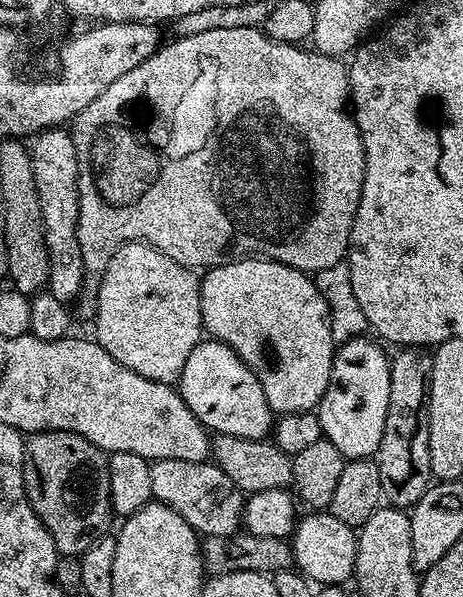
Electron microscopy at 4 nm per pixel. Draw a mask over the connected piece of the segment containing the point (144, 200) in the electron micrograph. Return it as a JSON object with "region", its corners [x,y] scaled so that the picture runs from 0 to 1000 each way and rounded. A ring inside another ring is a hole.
{"region":[[[553,44],[464,47],[464,54],[430,54],[421,60],[404,60],[402,64],[376,62],[371,69],[359,69],[341,77],[333,90],[317,94],[317,101],[309,101],[309,107],[300,107],[300,114],[283,114],[283,121],[270,122],[268,127],[257,127],[257,134],[248,134],[248,141],[240,141],[240,147],[231,147],[231,154],[205,161],[205,168],[197,168],[197,174],[188,174],[188,181],[179,181],[179,188],[166,193],[162,209],[156,213],[158,240],[166,250],[166,320],[171,322],[166,407],[171,409],[171,429],[179,436],[179,449],[184,451],[184,474],[177,476],[175,489],[162,501],[164,531],[168,526],[175,533],[199,534],[207,528],[210,491],[218,481],[218,464],[240,436],[240,429],[248,429],[248,422],[259,412],[289,402],[320,405],[324,412],[335,412],[343,422],[352,422],[363,432],[384,439],[387,444],[410,449],[428,449],[425,446],[434,446],[432,449],[458,449],[479,446],[484,439],[499,439],[531,429],[553,429],[557,432],[583,432],[587,439],[609,439],[639,452],[678,456],[676,452],[711,452],[717,446],[728,446],[734,439],[739,444],[747,437],[754,422],[754,397],[758,395],[758,382],[767,369],[767,355],[775,348],[775,328],[784,322],[784,295],[788,293],[788,250],[784,248],[780,223],[771,213],[771,201],[758,189],[754,121],[747,106],[737,97],[717,97],[713,90],[691,90],[680,80],[667,82],[667,85],[657,84],[661,79],[650,74],[598,70],[583,64],[570,49]]]}

